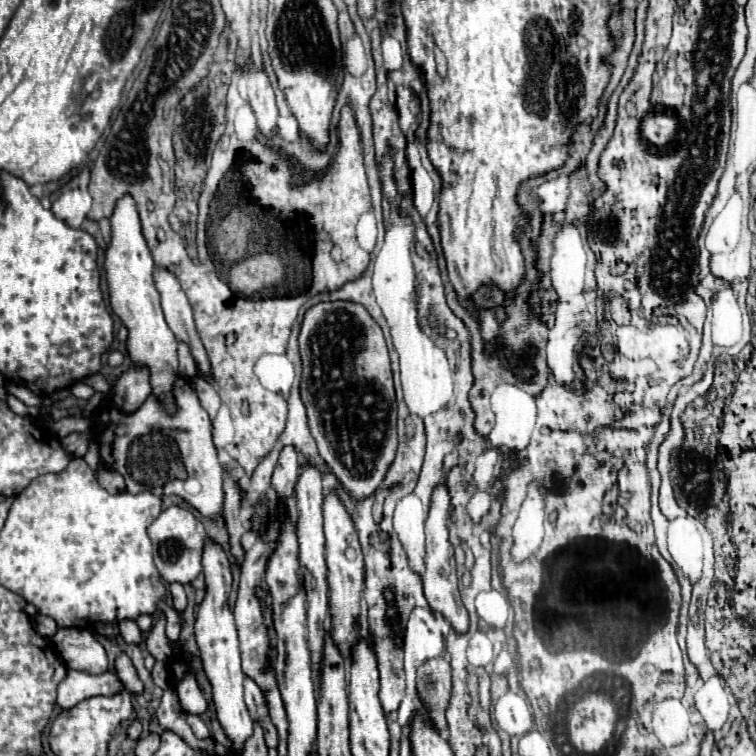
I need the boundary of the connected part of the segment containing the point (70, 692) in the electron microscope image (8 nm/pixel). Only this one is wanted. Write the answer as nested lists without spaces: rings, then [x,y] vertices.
[[[68,670],[66,678],[58,686],[58,706],[72,708],[86,698],[114,696],[122,690],[124,684],[114,672],[104,672],[100,676],[94,676],[80,670]]]

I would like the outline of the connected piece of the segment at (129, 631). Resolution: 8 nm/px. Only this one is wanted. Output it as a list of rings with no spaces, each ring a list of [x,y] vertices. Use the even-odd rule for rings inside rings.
[[[124,620],[124,622],[118,624],[118,628],[120,628],[120,636],[124,638],[126,644],[140,644],[140,642],[142,642],[142,632],[140,632],[140,628],[136,626],[136,622]]]

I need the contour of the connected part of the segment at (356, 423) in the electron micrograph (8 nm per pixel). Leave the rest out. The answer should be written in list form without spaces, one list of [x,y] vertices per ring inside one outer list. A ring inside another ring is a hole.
[[[322,302],[310,308],[300,332],[302,356],[302,400],[308,410],[308,424],[318,452],[326,466],[340,478],[354,500],[372,496],[382,484],[398,448],[396,438],[396,396],[392,384],[392,370],[386,340],[380,326],[366,308],[354,302]]]

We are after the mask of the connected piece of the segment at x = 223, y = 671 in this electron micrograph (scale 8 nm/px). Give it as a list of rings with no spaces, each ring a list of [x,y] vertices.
[[[206,542],[206,550],[204,550],[204,574],[206,574],[206,598],[200,604],[198,616],[196,616],[196,642],[198,642],[198,650],[200,650],[200,658],[202,658],[202,668],[204,674],[212,686],[212,700],[216,706],[216,716],[220,726],[224,728],[228,740],[232,742],[232,750],[236,754],[242,752],[244,742],[248,740],[248,736],[240,736],[240,734],[252,734],[252,718],[248,714],[248,708],[244,704],[244,696],[242,696],[242,680],[244,680],[244,672],[240,668],[240,648],[238,648],[238,634],[236,634],[236,624],[234,624],[234,616],[232,610],[228,608],[228,592],[232,586],[232,574],[230,574],[230,562],[228,556],[224,554],[224,550],[214,544],[214,542]]]

